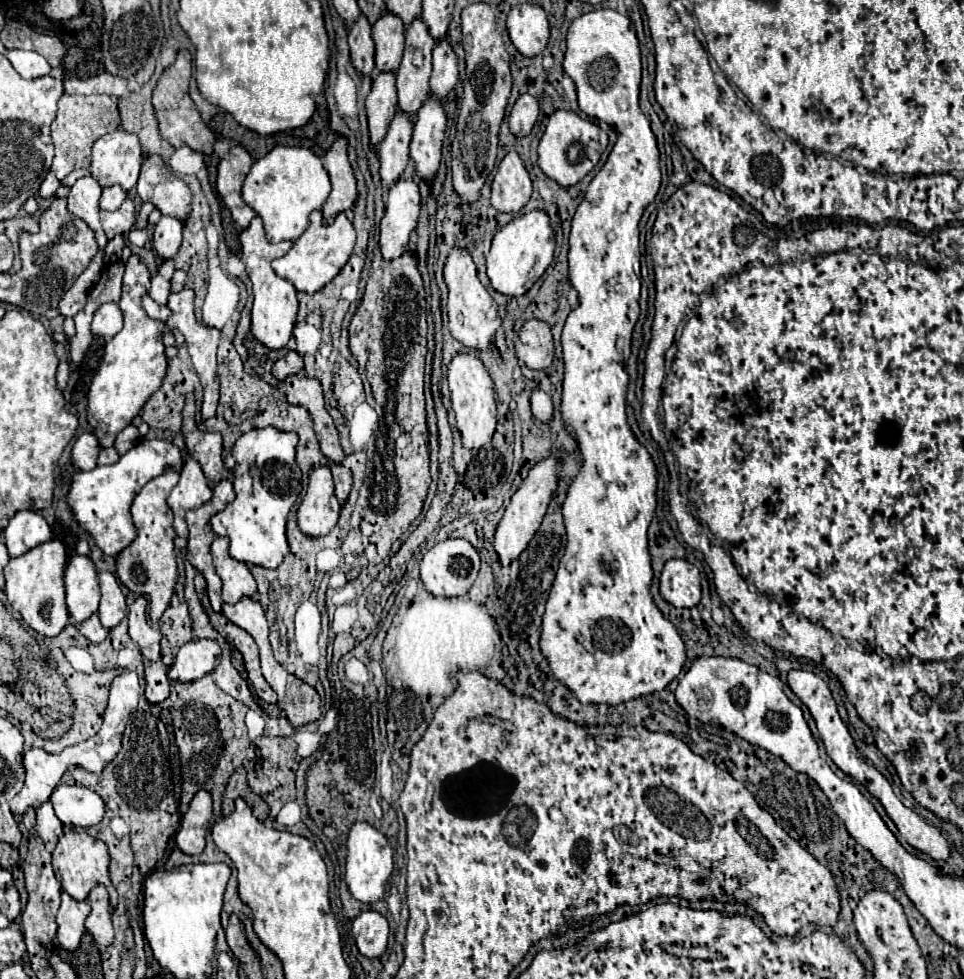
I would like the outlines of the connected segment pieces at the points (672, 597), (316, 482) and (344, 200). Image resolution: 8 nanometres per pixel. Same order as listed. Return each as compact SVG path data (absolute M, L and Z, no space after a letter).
M669 560L659 578L661 596L675 608L693 608L701 600L699 570L687 560Z
M321 466L311 474L305 498L297 510L297 524L301 534L313 538L329 534L337 524L339 510L341 506L335 498L331 470Z
M339 136L323 156L323 166L331 178L331 194L325 200L321 212L323 222L331 224L339 212L349 210L357 200L357 182L347 160L347 140Z

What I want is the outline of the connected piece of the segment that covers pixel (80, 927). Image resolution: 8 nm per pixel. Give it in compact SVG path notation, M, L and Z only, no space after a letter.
M61 892L61 908L57 914L57 940L59 946L65 950L75 950L79 946L79 940L85 932L85 918L89 916L91 906L83 900L73 900L67 892Z

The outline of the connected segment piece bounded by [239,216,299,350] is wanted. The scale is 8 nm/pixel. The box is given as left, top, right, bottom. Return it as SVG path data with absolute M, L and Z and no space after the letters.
M259 216L251 220L251 226L241 232L239 240L241 240L241 260L245 264L245 270L249 274L249 280L253 284L251 334L263 346L273 348L273 350L279 350L291 338L293 324L295 324L295 316L297 316L297 310L299 310L299 302L297 302L297 290L293 288L293 284L287 282L287 280L283 280L283 278L279 278L273 272L271 262L275 258L281 258L283 254L287 254L293 244L291 242L279 242L279 244L267 242L265 230L263 230L263 222L261 222Z

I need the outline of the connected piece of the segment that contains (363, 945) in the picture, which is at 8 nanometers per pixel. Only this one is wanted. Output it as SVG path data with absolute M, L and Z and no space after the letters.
M367 910L353 920L355 944L359 952L369 960L381 958L381 954L387 948L387 936L389 936L389 924L379 912Z

